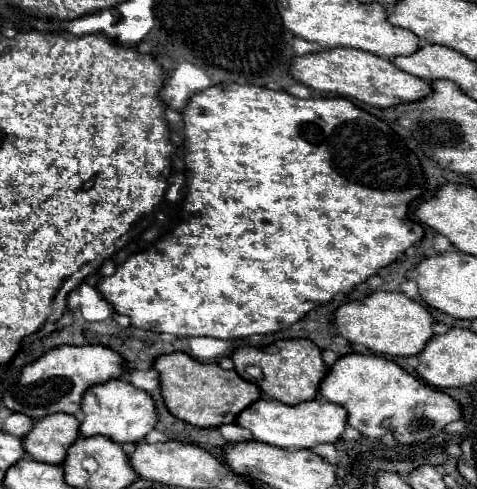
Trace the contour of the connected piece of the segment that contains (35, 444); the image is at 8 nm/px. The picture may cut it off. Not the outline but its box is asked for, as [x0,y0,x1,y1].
[21,414,79,464]

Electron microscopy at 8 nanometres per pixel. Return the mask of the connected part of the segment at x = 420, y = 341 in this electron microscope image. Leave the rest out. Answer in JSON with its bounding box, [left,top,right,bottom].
[333,292,433,356]

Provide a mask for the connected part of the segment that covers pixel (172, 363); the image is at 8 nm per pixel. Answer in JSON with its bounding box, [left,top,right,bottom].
[153,352,261,428]

